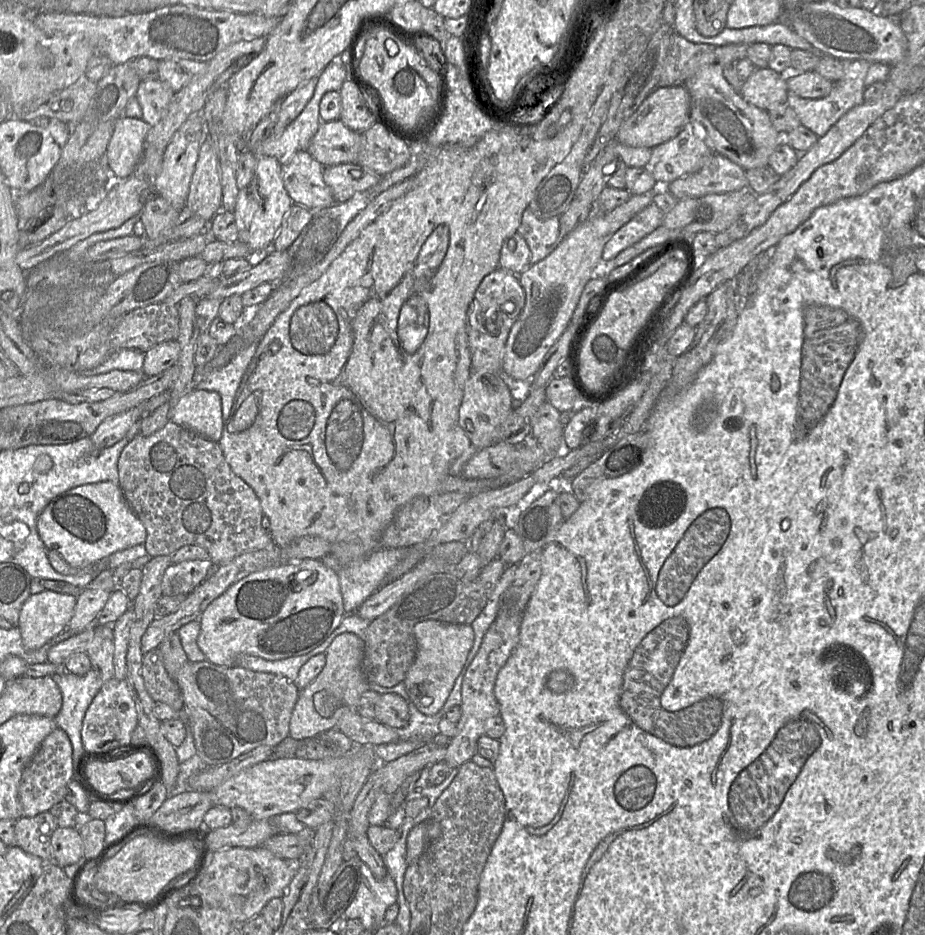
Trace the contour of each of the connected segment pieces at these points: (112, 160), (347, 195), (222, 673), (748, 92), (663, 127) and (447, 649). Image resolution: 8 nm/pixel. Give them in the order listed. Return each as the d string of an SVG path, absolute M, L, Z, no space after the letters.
M124 115L114 122L106 150L106 163L112 178L122 179L133 173L150 129L144 120Z
M342 163L324 167L323 179L331 189L335 203L342 203L376 185L380 177L357 163Z
M207 660L188 661L177 672L177 685L193 733L196 754L206 766L225 764L260 746L275 747L289 737L290 718L300 691L283 676L255 672L239 666L218 666Z
M756 68L744 81L740 94L748 103L769 111L787 101L786 75L770 68Z
M687 84L656 87L639 108L620 126L616 141L630 147L654 148L674 138L690 119L690 93Z
M427 620L415 625L414 635L417 643L416 657L404 683L416 708L422 714L432 716L443 708L474 644L475 634L471 625Z

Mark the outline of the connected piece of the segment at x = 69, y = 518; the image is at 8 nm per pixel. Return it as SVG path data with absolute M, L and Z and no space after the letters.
M110 481L84 484L61 493L39 514L36 527L47 549L56 551L74 568L104 562L115 552L144 544L147 537L121 488Z

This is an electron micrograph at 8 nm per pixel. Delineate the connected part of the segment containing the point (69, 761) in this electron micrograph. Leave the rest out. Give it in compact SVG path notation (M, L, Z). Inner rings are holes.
M56 727L41 743L40 747L23 770L18 789L23 817L34 817L49 811L64 800L66 787L72 780L73 748L64 730Z

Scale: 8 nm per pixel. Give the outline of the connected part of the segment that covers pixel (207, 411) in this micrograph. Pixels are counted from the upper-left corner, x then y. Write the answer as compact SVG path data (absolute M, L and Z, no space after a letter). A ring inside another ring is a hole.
M194 387L174 406L170 421L218 442L224 428L221 398L217 392Z

